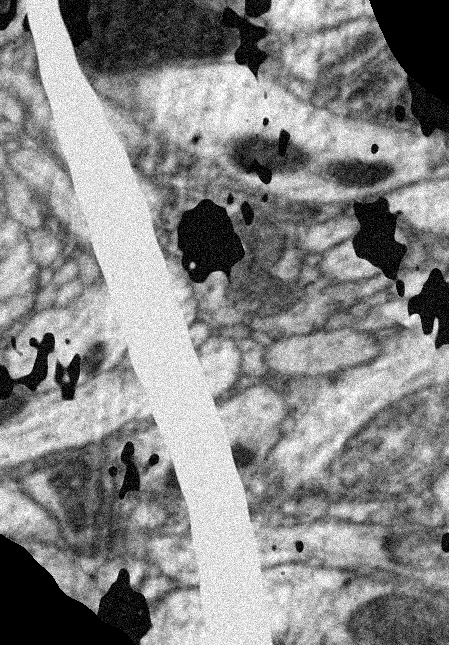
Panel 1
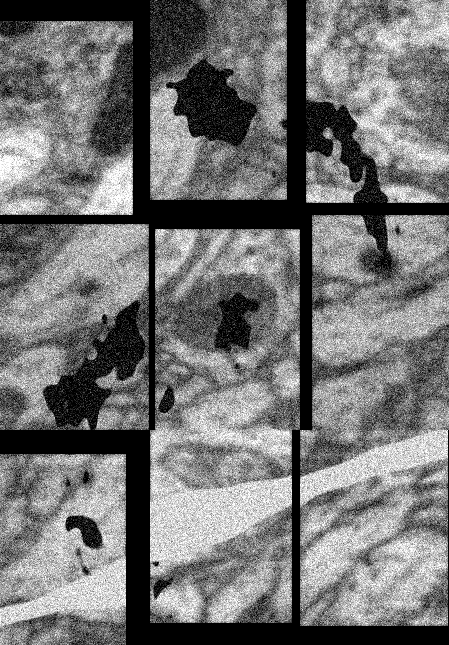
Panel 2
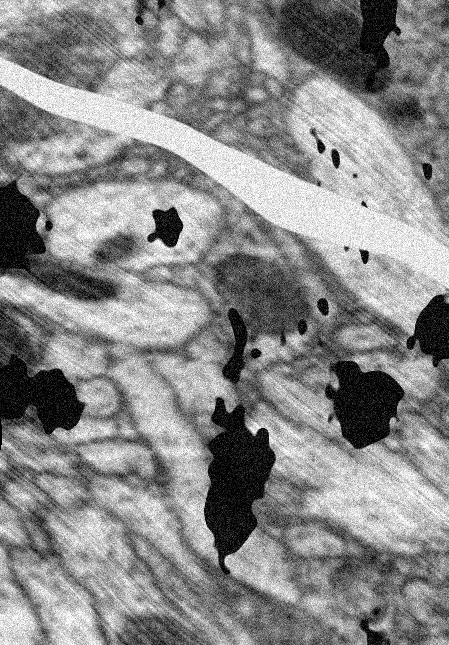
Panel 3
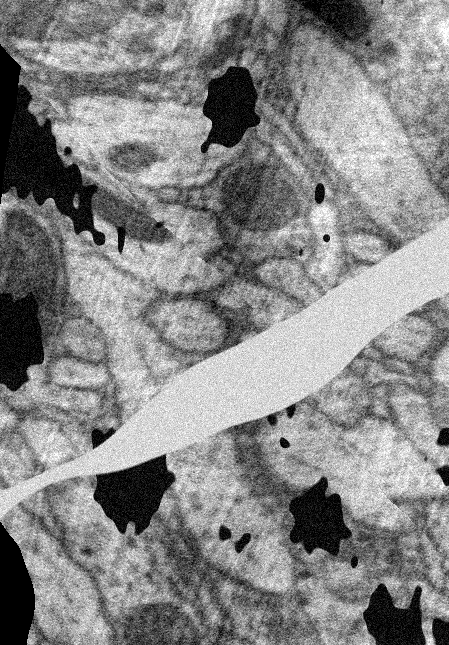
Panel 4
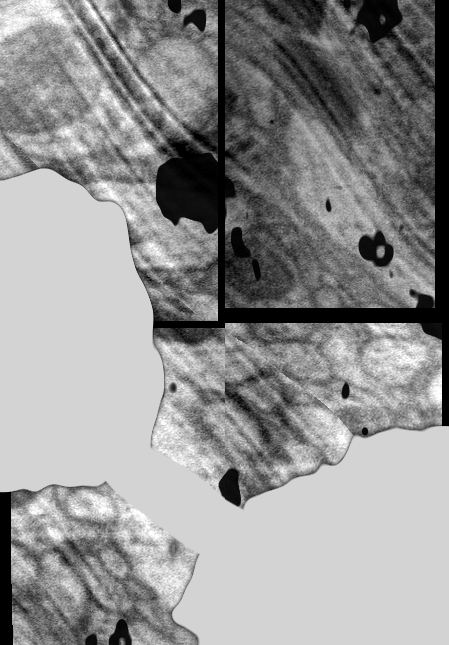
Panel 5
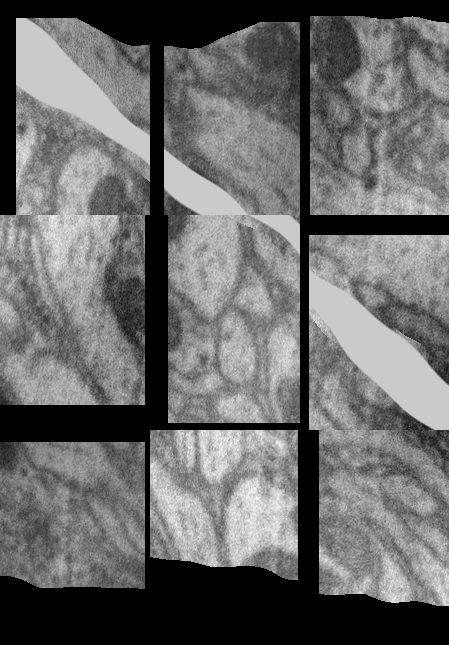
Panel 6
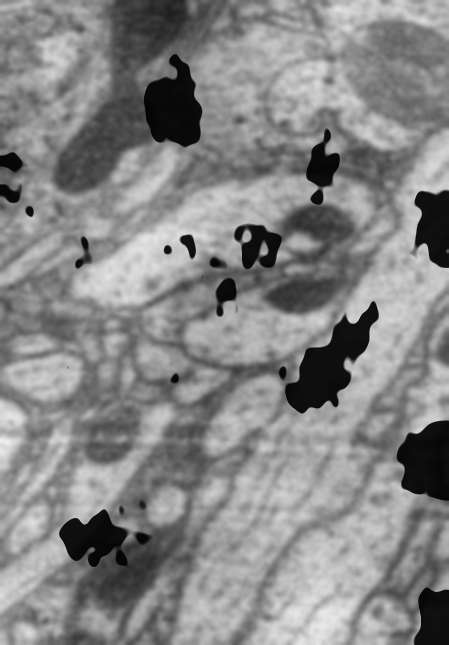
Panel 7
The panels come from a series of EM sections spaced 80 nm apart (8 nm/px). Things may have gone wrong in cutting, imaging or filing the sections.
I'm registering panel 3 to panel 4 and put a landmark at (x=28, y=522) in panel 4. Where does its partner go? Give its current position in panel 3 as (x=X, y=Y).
(x=39, y=558)

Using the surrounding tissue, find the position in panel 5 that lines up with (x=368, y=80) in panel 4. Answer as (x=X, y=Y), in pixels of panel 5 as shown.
(x=356, y=157)

